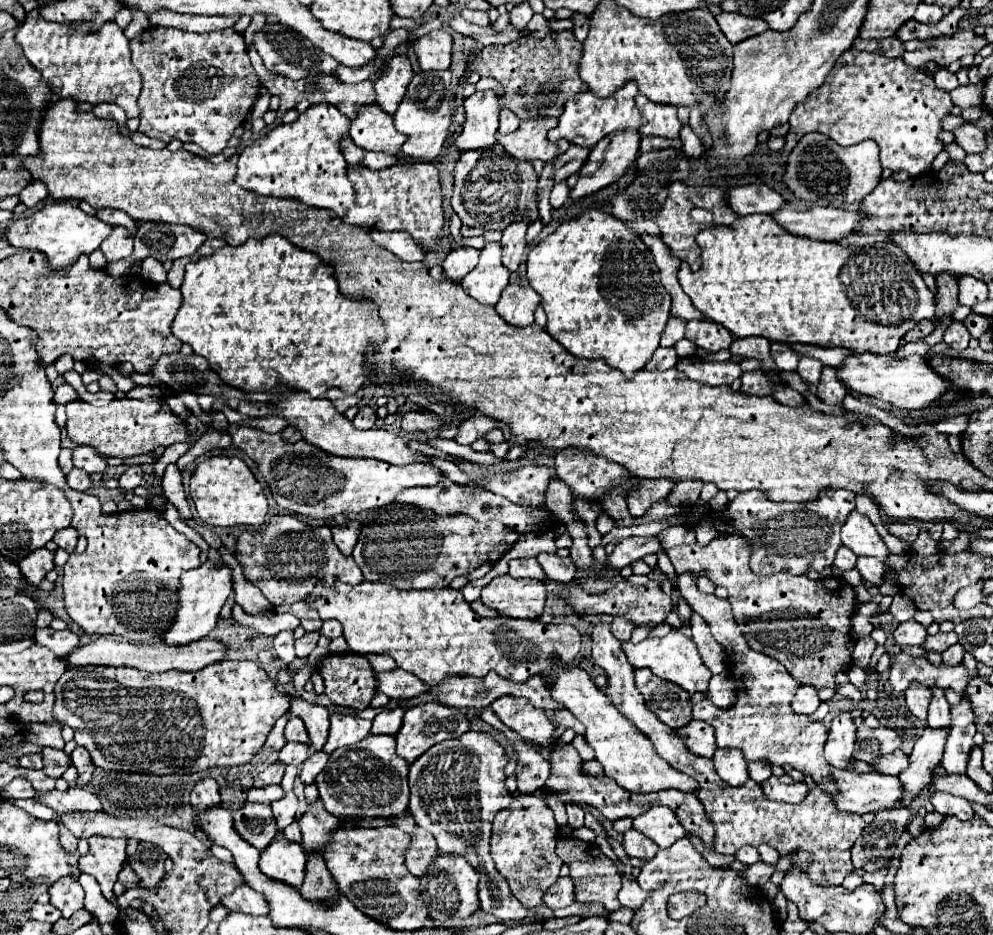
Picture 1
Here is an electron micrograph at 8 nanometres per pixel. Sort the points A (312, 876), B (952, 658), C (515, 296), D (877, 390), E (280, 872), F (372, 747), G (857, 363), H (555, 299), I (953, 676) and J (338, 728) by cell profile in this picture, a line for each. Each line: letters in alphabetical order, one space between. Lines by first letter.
A
B
C
D G
E
F
H
I
J

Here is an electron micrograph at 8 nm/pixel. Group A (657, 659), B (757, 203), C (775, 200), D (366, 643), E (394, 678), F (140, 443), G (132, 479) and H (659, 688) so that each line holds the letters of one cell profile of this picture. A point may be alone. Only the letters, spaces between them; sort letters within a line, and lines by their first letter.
A
B C
D
E
F
G
H

